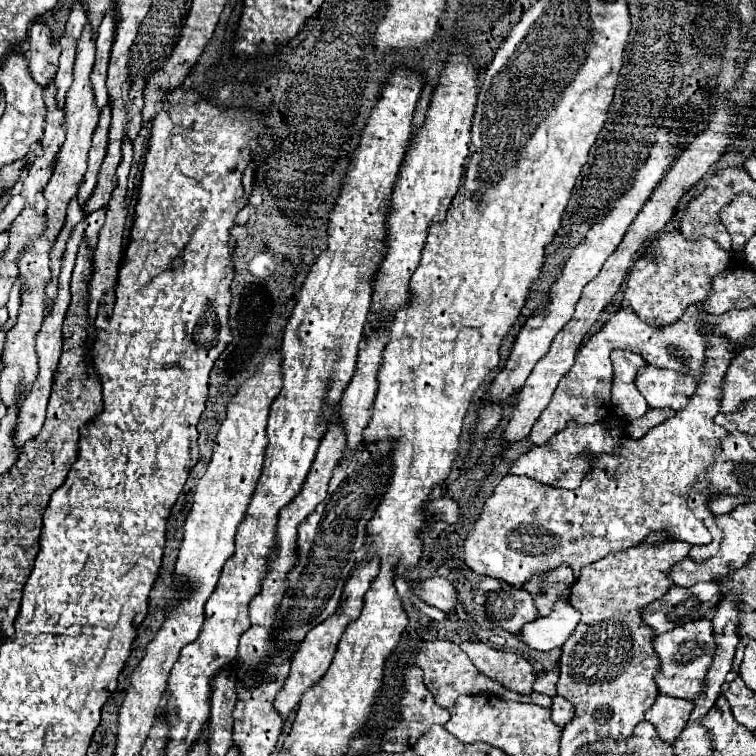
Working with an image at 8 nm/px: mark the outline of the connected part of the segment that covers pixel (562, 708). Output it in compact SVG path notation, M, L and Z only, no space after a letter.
M552 697L552 717L556 721L556 725L566 725L568 721L572 721L572 715L574 715L574 709L572 705L562 699L562 697Z

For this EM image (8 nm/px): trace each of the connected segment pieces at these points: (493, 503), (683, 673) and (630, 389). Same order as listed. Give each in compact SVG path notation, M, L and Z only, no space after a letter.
M710 325L702 327L700 331L708 337L702 381L698 383L690 403L674 417L648 431L642 439L624 437L624 441L614 449L612 455L596 455L590 461L590 471L584 475L580 487L574 491L542 487L532 479L514 475L506 475L498 483L464 541L464 563L474 573L520 587L526 583L526 579L530 579L530 575L536 575L538 571L550 571L550 567L558 567L558 563L568 563L574 571L574 577L578 577L582 567L586 567L588 563L642 543L650 531L666 529L678 541L686 541L690 545L706 545L712 541L710 531L688 509L688 491L694 485L698 471L714 463L714 447L726 435L724 427L718 427L714 423L714 415L720 413L722 379L730 365L734 343L730 343L730 339L726 337L714 335Z
M700 619L690 621L686 625L680 625L668 633L662 633L654 639L654 653L660 659L660 671L656 673L654 681L658 685L658 691L670 697L680 699L694 699L702 691L702 679L712 663L714 657L714 633L712 633L712 621Z
M614 349L612 365L614 365L612 405L616 415L622 419L642 417L648 411L648 403L638 393L634 385L634 377L636 377L636 371L646 365L646 361L628 349Z

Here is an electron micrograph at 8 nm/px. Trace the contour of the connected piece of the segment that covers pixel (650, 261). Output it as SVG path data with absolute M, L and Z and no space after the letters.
M660 233L644 249L642 257L634 263L624 299L638 317L652 327L666 327L680 319L688 305L706 299L710 293L710 279L714 273L724 271L730 265L730 253L726 253L712 239L686 239L682 233Z

